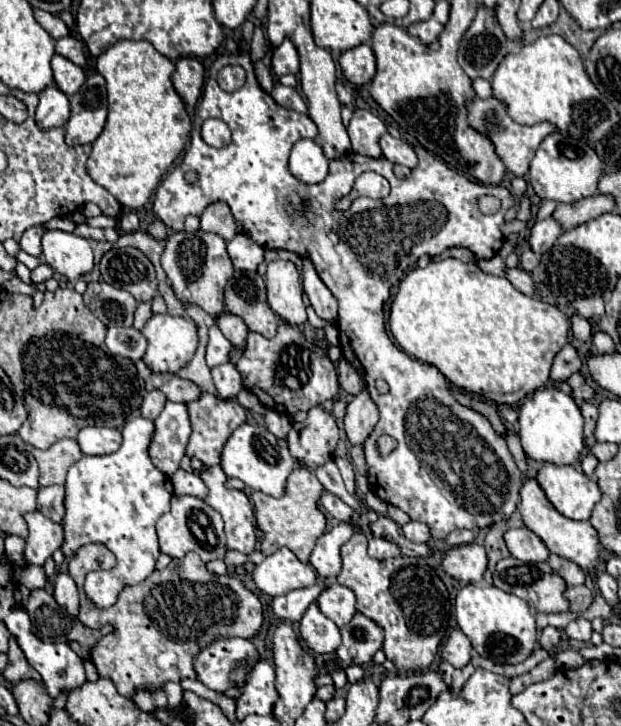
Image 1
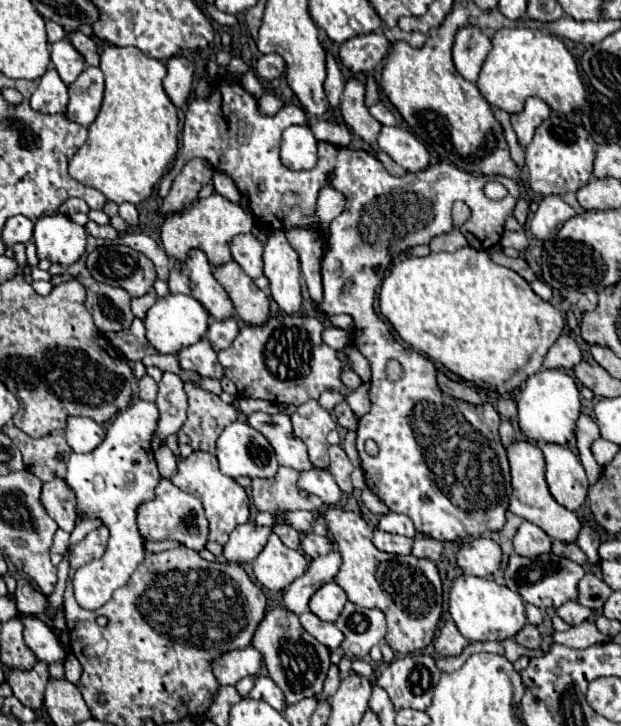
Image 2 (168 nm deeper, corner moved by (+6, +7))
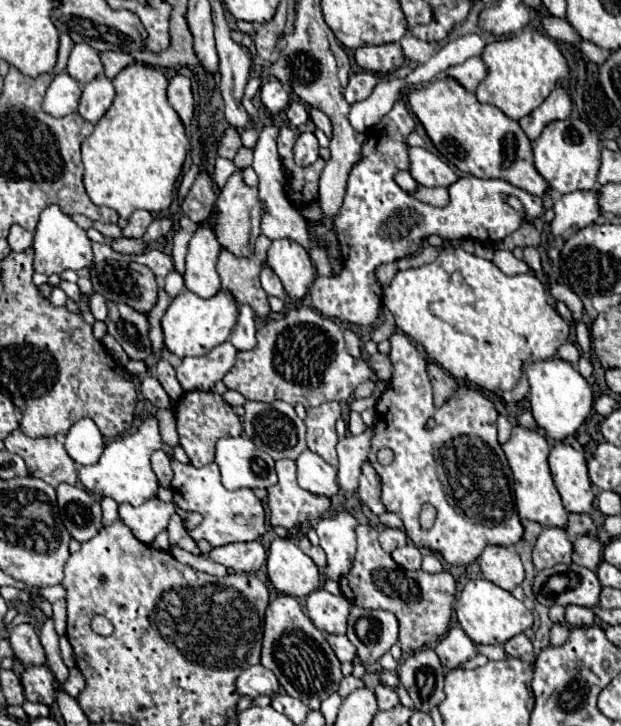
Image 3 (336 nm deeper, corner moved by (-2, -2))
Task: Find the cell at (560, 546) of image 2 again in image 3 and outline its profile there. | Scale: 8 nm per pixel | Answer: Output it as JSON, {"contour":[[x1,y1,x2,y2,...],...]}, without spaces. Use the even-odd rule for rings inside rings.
{"contour":[[576,537,572,541,572,545,574,545,572,561,576,565,582,565,582,567,588,567,588,569,596,571,598,563,600,563,600,557,602,557,602,545,592,537]]}

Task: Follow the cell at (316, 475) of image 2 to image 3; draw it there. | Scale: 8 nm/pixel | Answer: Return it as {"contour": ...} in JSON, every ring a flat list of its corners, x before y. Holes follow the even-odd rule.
{"contour":[[304,451,298,461,298,485,306,491,310,491,312,495,320,495,320,497,336,497,340,487,336,481,336,469,332,465,328,465,320,455,312,453,312,451]]}

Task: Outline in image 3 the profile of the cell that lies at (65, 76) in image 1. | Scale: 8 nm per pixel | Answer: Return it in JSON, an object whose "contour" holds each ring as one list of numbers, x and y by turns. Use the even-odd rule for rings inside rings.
{"contour":[[74,45,70,59,68,59,68,67,66,67,68,75,72,79,76,79,80,85,90,83,96,75,102,73,102,63,98,53,90,47,90,45]]}

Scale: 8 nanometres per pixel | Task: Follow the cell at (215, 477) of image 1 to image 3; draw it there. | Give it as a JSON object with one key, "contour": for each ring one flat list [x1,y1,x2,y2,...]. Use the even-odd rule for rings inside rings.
{"contour":[[172,459,172,469,174,469,174,479,170,487,176,505,186,511,196,511,204,517,194,531,188,531,196,541,206,539,212,547,220,547,236,541,256,541,264,535,266,515,260,499,250,489,236,489,236,491,224,489,216,463,208,463,204,467,192,467]]}

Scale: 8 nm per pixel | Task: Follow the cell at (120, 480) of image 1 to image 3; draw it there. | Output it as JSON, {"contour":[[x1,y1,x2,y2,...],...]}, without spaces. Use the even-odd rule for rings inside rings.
{"contour":[[150,415,142,421,142,425,134,433,128,433,124,437,110,441,98,463,80,467,78,479,80,479,82,487,88,489,94,497,100,497,100,499,110,497,118,505,122,505,122,503,130,503,134,507,142,505,148,499,158,495,160,485,158,485,156,473,152,471,152,463,150,463,150,455,156,449,162,449,162,437,160,437,160,427,158,427,156,415]]}

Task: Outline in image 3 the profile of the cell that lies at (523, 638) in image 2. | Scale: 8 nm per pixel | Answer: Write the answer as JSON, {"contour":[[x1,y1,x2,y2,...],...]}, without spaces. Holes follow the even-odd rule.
{"contour":[[516,635,510,641,504,643,504,649,510,657,518,657,518,659,526,659,532,655,532,641,526,635]]}

